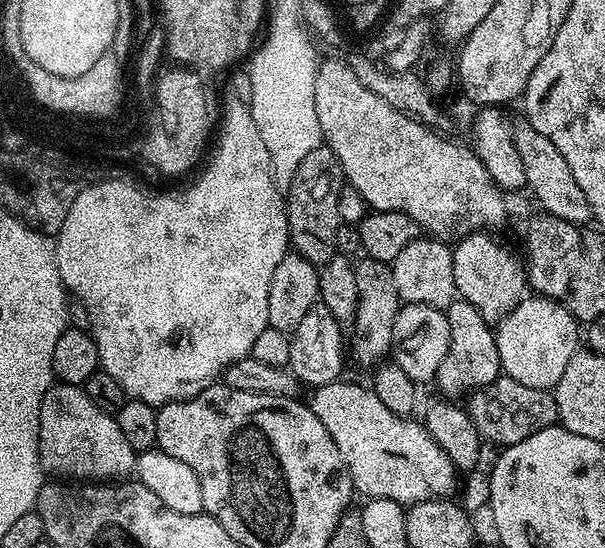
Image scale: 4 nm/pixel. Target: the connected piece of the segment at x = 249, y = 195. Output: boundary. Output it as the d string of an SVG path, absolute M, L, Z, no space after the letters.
M232 96L224 104L224 121L220 124L220 137L216 140L216 153L212 161L204 168L204 173L189 188L181 192L151 192L148 188L139 188L128 180L111 178L108 181L96 180L89 188L81 187L67 205L66 218L59 225L60 233L55 233L56 265L60 280L65 289L75 299L86 306L88 328L92 340L98 346L100 368L120 383L122 390L133 400L141 400L153 406L169 404L175 400L189 400L204 388L217 383L231 364L238 363L251 353L258 334L268 327L268 299L270 298L270 278L278 262L288 255L290 241L288 238L288 209L282 189L272 177L270 158L258 126L254 126L251 107L238 97Z

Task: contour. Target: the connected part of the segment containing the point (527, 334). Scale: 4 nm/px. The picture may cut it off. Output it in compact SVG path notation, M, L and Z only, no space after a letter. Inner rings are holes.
M539 294L521 300L498 325L495 334L503 375L514 378L514 382L522 382L522 386L534 386L534 390L543 392L555 389L570 358L582 344L582 328L576 317L555 300Z

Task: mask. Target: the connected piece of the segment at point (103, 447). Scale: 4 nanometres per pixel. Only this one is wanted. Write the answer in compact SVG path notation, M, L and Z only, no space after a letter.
M53 383L40 407L40 466L45 473L72 482L112 482L133 471L138 453L126 442L122 430L118 430L115 416L106 414L90 402L83 387L74 384Z

